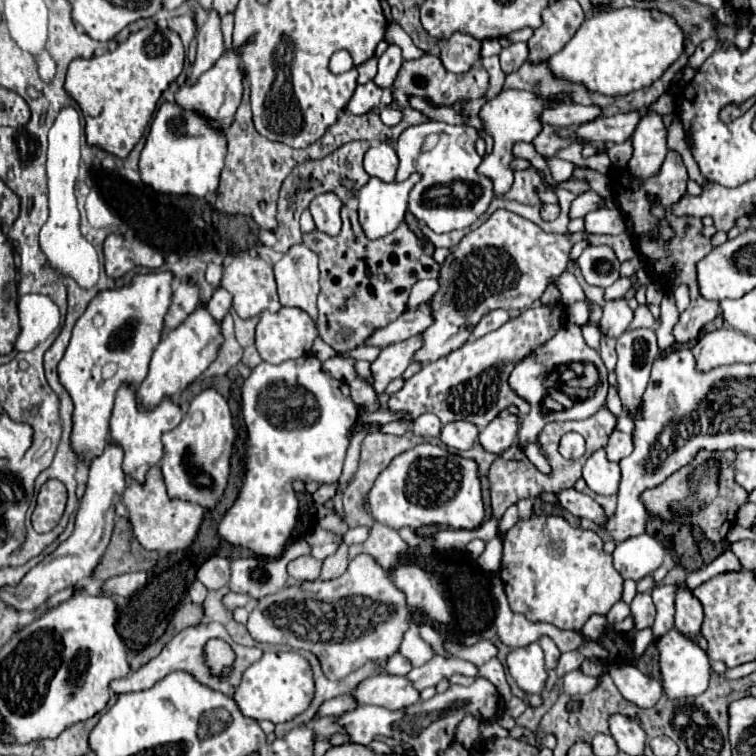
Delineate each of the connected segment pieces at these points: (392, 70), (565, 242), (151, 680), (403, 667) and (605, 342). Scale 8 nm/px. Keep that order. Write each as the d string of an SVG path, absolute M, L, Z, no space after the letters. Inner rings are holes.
M389 46L381 58L379 58L379 72L377 76L373 78L373 82L379 86L379 88L391 88L391 84L395 82L397 78L397 72L403 64L403 58L401 58L401 50L399 46Z
M505 208L495 210L487 222L461 238L461 242L451 250L445 264L441 266L439 290L429 300L433 324L421 334L423 346L415 352L413 360L427 364L463 346L479 320L491 310L523 310L533 306L545 288L567 270L569 250L579 240L587 240L593 246L609 246L621 262L639 256L637 240L633 234L629 234L629 230L617 236L601 236L589 232L549 234L537 224L517 216L515 212L509 212Z
M201 622L201 624L197 624L197 626L191 626L191 628L181 630L177 636L173 636L173 638L167 642L167 646L161 650L161 654L155 656L153 660L149 660L149 662L147 662L145 666L141 666L137 672L129 672L127 678L113 680L113 682L111 682L111 692L119 696L119 694L129 694L129 692L147 690L147 688L151 688L155 682L159 682L161 678L165 678L165 676L171 674L171 672L187 672L187 674L191 674L199 684L203 684L205 688L211 688L211 690L221 692L221 694L225 694L225 696L233 696L235 690L237 690L237 686L239 686L239 680L241 680L245 668L249 668L249 666L251 666L253 662L257 662L259 658L261 658L261 650L259 650L259 648L247 648L247 646L241 646L241 644L233 642L223 624L219 624L219 622L207 622L207 624ZM209 638L221 638L221 640L225 640L227 644L231 644L231 648L233 648L235 654L237 654L235 668L233 668L231 676L225 678L225 680L211 676L211 674L207 672L207 666L203 664L203 644L205 644Z
M401 654L391 656L391 658L387 660L387 664L385 664L385 672L387 672L387 674L395 674L395 676L405 676L411 668L413 668L411 662L409 662L405 656L401 656Z
M601 338L599 354L601 354L601 358L603 358L605 368L607 368L609 372L613 372L613 370L615 370L615 360L617 360L617 356L615 356L615 340L611 340L611 338Z

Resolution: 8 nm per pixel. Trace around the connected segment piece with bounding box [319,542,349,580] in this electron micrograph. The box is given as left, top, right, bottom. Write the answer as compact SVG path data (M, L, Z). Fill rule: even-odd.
M343 542L333 556L329 556L329 558L323 560L323 568L321 568L321 576L319 576L321 580L331 580L335 576L341 576L347 570L347 564L349 564L349 560L347 560L347 548L349 546Z

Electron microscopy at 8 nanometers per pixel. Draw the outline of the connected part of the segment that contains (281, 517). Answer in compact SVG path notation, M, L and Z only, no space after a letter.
M301 356L297 360L287 360L283 364L261 362L243 384L243 418L247 424L247 474L239 498L225 514L219 524L219 534L235 544L245 546L261 556L279 556L283 546L295 528L299 500L291 482L295 478L303 482L335 484L341 476L343 460L349 448L349 430L359 416L359 408L349 396L349 386L343 380L333 380L321 370L321 362L313 356Z

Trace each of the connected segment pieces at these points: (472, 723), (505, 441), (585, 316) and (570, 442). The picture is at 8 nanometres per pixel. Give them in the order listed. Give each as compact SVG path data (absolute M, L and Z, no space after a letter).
M467 714L461 722L459 722L459 726L457 726L457 734L455 734L455 738L459 740L459 742L463 742L463 744L467 744L467 748L471 748L475 742L477 742L477 738L479 738L479 732L477 732L477 726L479 726L479 720L475 718L475 716L471 716L471 714Z
M509 414L497 416L493 422L489 422L481 432L479 432L479 444L483 446L483 450L491 452L491 454L501 454L507 448L511 448L511 444L517 438L517 420Z
M575 302L575 304L569 306L567 320L577 324L577 326L583 326L589 320L589 314L591 314L591 310L589 310L589 306L585 302Z
M567 432L563 434L559 442L559 454L569 460L579 460L585 454L585 440L577 432Z

